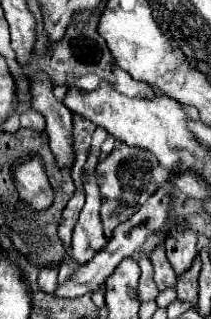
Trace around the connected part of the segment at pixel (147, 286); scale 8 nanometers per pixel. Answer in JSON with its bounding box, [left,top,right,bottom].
[139,255,159,301]

